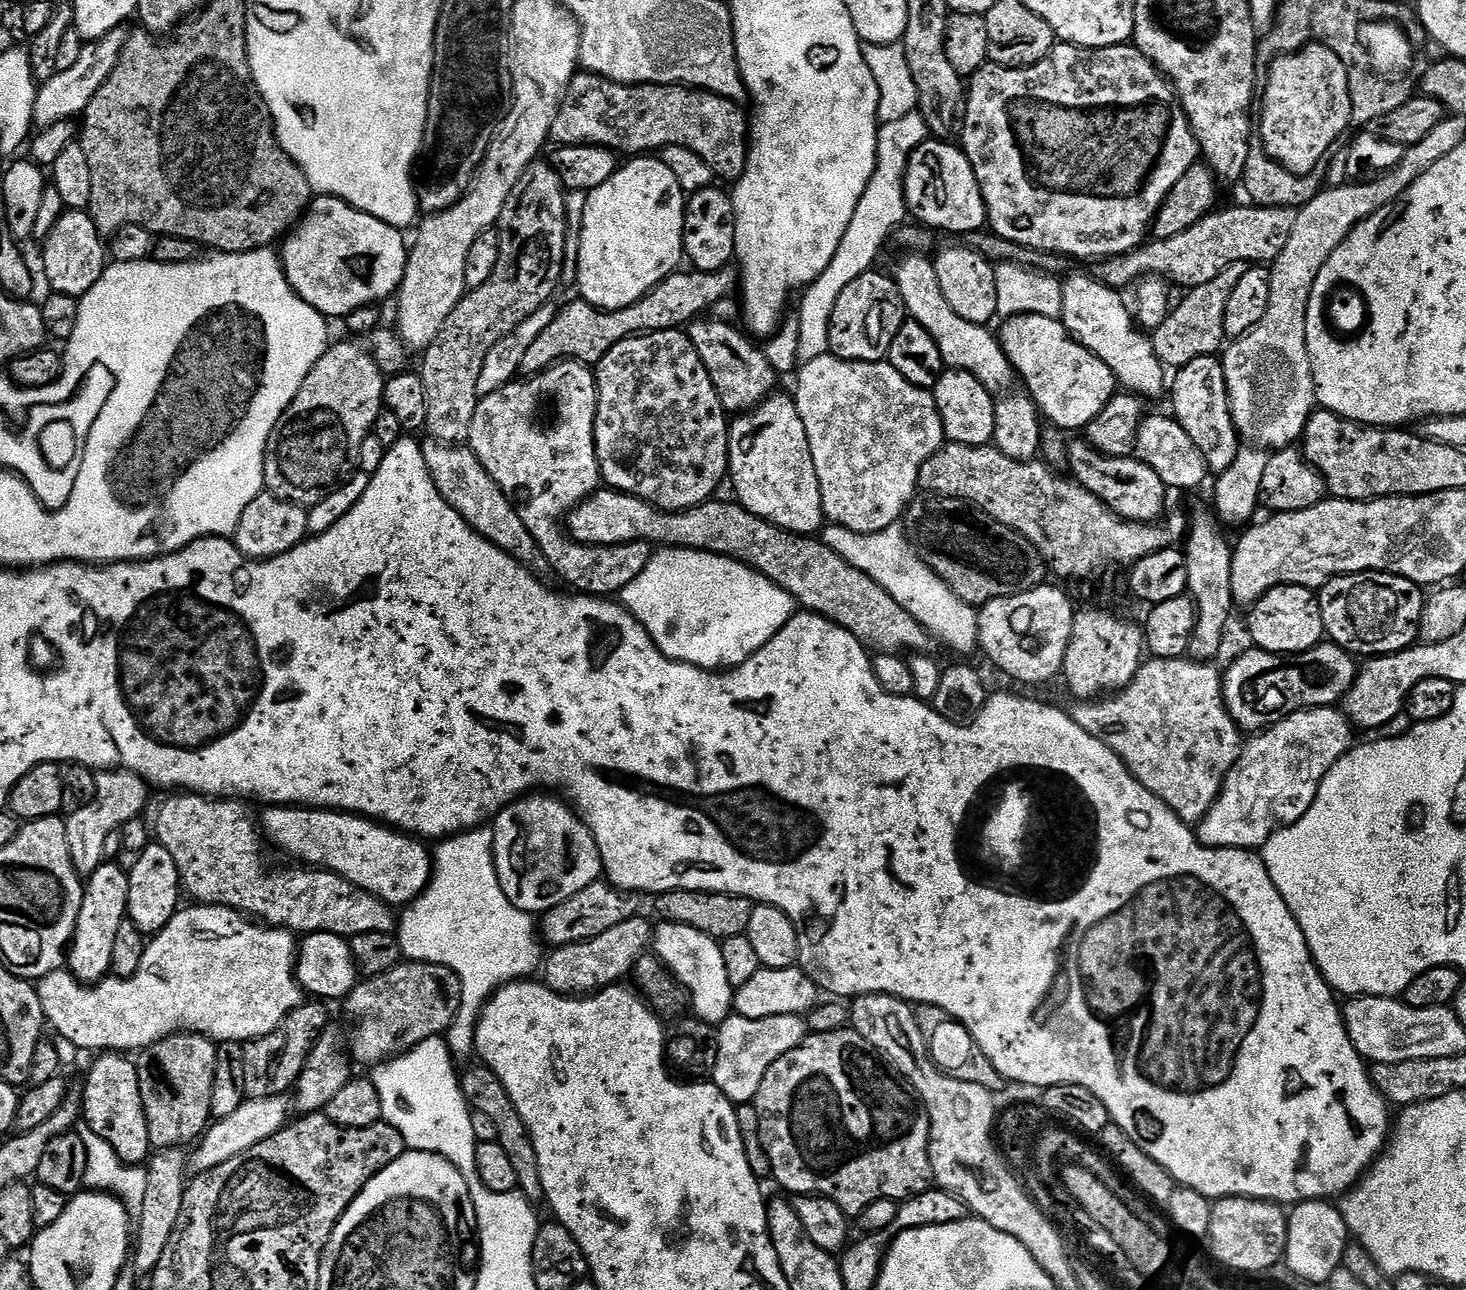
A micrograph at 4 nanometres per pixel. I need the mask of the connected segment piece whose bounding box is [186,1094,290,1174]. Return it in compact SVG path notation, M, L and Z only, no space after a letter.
M260 1094L255 1098L246 1099L244 1104L229 1117L217 1119L205 1131L199 1143L195 1145L197 1148L192 1156L190 1154L190 1159L186 1164L187 1171L192 1174L199 1174L214 1170L218 1166L230 1162L230 1158L250 1150L250 1146L258 1146L258 1142L278 1134L290 1120L288 1098L284 1094Z

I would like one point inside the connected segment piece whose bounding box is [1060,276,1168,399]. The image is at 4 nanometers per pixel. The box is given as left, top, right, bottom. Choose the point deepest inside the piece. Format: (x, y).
(1093, 313)

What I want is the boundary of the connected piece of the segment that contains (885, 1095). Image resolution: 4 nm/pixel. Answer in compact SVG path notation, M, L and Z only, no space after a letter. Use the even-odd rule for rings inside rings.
M851 1026L839 1028L833 1032L805 1035L804 1041L797 1048L792 1048L786 1054L782 1054L782 1058L778 1058L778 1062L774 1062L770 1070L766 1070L766 1078L762 1078L762 1086L758 1086L758 1090L754 1093L754 1103L762 1126L762 1146L772 1160L775 1183L780 1183L786 1191L790 1192L788 1194L797 1196L815 1194L828 1197L838 1204L847 1217L856 1218L866 1210L868 1204L873 1204L876 1200L903 1202L909 1198L923 1197L924 1193L933 1187L932 1167L928 1157L928 1129L924 1126L916 1128L916 1123L919 1120L921 1123L922 1120L922 1105L919 1096L899 1075L893 1074L885 1067L872 1045L868 1044L866 1038L862 1038Z

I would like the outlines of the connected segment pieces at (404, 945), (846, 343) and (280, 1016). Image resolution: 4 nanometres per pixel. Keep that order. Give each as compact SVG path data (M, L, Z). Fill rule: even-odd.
M481 826L479 828L473 828L471 830L465 830L457 835L450 836L439 841L440 844L434 848L434 863L432 865L432 879L429 880L427 888L424 889L423 894L416 897L412 901L408 912L405 916L401 915L398 920L398 939L400 942L401 953L409 961L419 962L421 964L441 964L455 972L456 976L460 979L460 985L462 985L462 1002L460 1003L460 1009L458 1014L454 1018L454 1022L451 1027L448 1028L446 1033L446 1039L450 1047L458 1048L460 1050L468 1047L470 1048L476 1041L476 1027L480 1021L480 1013L484 1010L484 1005L488 1003L492 998L492 993L497 988L510 984L513 982L523 981L532 971L539 969L542 964L542 952L540 956L540 948L542 949L541 941L538 939L538 924L534 921L533 913L524 912L518 906L512 904L512 900L506 896L502 886L500 885L500 878L496 873L496 853L494 851L496 847L496 834L491 827Z
M868 271L864 272L858 278L854 278L842 290L842 294L832 311L832 325L828 331L828 342L831 351L844 361L861 360L863 364L879 365L887 357L890 346L895 342L894 334L900 333L890 332L888 340L886 340L886 328L888 326L884 324L884 320L890 318L890 314L884 312L884 306L888 302L888 294L892 294L894 300L904 299L894 296L894 294L898 294L899 292L892 292L892 290L886 292L886 284L884 284L884 292L872 292L872 284L868 286L866 278L868 278ZM882 298L884 298L884 304L882 304ZM874 330L876 330L876 336L872 334ZM872 336L878 338L878 340L872 340Z
M197 903L196 908L181 907L174 918L161 930L151 937L148 949L144 952L144 957L140 960L140 969L133 976L128 976L125 980L112 980L105 978L89 986L81 982L72 975L71 971L61 970L51 972L50 975L42 977L38 981L38 991L45 1021L49 1025L56 1027L56 1036L61 1040L74 1042L78 1050L84 1048L100 1048L96 1050L107 1050L112 1054L132 1054L137 1050L148 1048L151 1044L157 1044L159 1040L166 1039L167 1036L175 1036L178 1032L195 1032L201 1036L207 1036L213 1041L221 1042L225 1040L237 1040L247 1042L257 1040L266 1034L270 1034L287 1018L289 1014L302 1003L302 987L297 980L298 973L298 940L289 929L273 928L263 922L253 922L245 913L228 908L225 904L202 904Z

